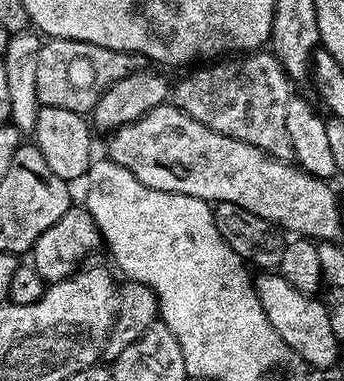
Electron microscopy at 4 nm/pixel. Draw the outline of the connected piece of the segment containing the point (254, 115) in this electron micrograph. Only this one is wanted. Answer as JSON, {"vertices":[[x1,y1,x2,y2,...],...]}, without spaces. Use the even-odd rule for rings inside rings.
{"vertices":[[257,50,220,58,193,67,189,72,192,73,182,77,177,84,175,81,170,92,171,103,218,134,238,138,270,154,275,160,288,162,293,159,290,136,286,134,290,81,271,51]]}

